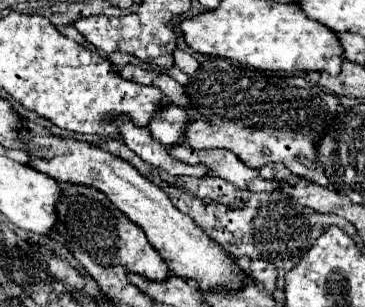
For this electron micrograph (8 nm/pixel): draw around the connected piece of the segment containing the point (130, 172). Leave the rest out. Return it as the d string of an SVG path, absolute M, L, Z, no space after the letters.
M18 129L20 141L24 141L26 151L32 155L30 167L34 167L40 173L50 175L56 181L72 181L96 187L98 191L106 193L108 199L142 231L146 233L148 241L158 249L162 259L166 261L168 269L174 275L184 275L188 279L196 279L200 283L200 289L212 289L212 285L224 285L224 287L238 287L242 283L244 271L232 261L232 257L210 237L204 235L204 231L184 213L180 213L170 197L160 191L156 185L152 185L146 177L142 177L128 161L118 159L116 155L76 139L66 139L58 135L42 135L32 129Z

